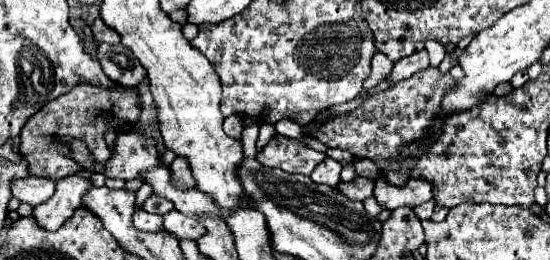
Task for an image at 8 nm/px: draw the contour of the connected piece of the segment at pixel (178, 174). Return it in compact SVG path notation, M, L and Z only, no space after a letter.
M176 157L170 165L170 181L178 187L178 189L194 189L194 179L190 177L190 169L186 165L186 161L182 161L182 157Z

